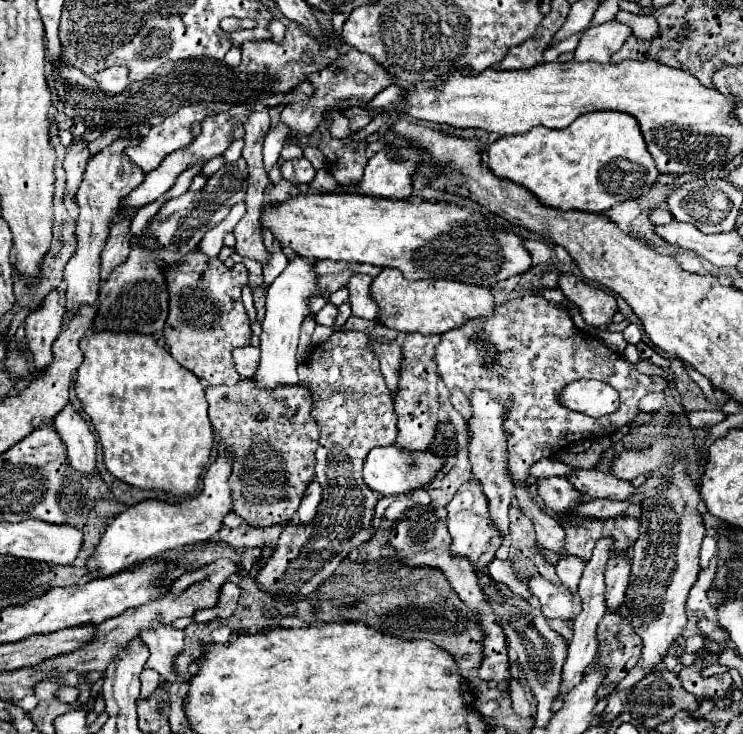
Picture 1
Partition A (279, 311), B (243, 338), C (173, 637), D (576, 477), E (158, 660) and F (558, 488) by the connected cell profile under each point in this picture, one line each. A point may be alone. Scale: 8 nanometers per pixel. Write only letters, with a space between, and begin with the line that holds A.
A
B
C E
D
F

